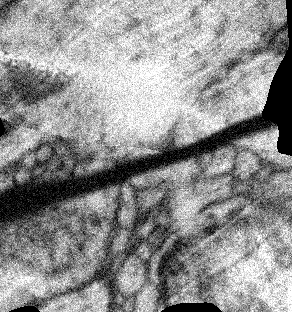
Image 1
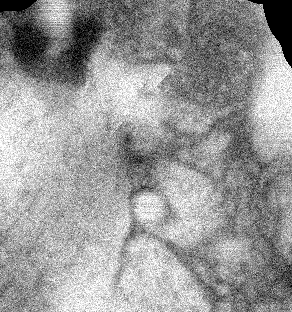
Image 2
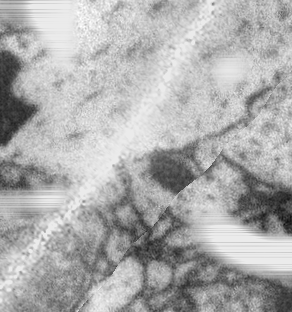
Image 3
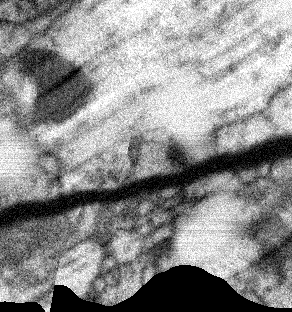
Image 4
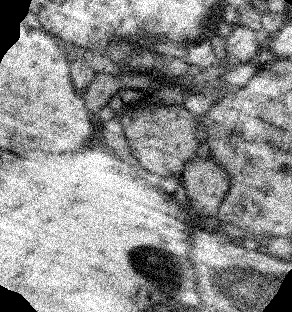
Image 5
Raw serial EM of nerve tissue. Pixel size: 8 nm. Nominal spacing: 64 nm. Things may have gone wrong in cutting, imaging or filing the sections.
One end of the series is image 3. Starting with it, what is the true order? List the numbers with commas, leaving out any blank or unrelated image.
3, 2, 4, 1, 5

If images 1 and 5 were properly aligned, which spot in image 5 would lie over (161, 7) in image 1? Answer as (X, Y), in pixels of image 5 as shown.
(16, 246)

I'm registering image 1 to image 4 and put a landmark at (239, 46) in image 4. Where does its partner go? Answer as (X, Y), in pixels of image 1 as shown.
(174, 50)

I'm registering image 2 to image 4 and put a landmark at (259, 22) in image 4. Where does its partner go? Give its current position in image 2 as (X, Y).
(31, 301)

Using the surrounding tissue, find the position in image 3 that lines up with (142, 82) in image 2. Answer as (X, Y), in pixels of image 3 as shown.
(65, 173)

